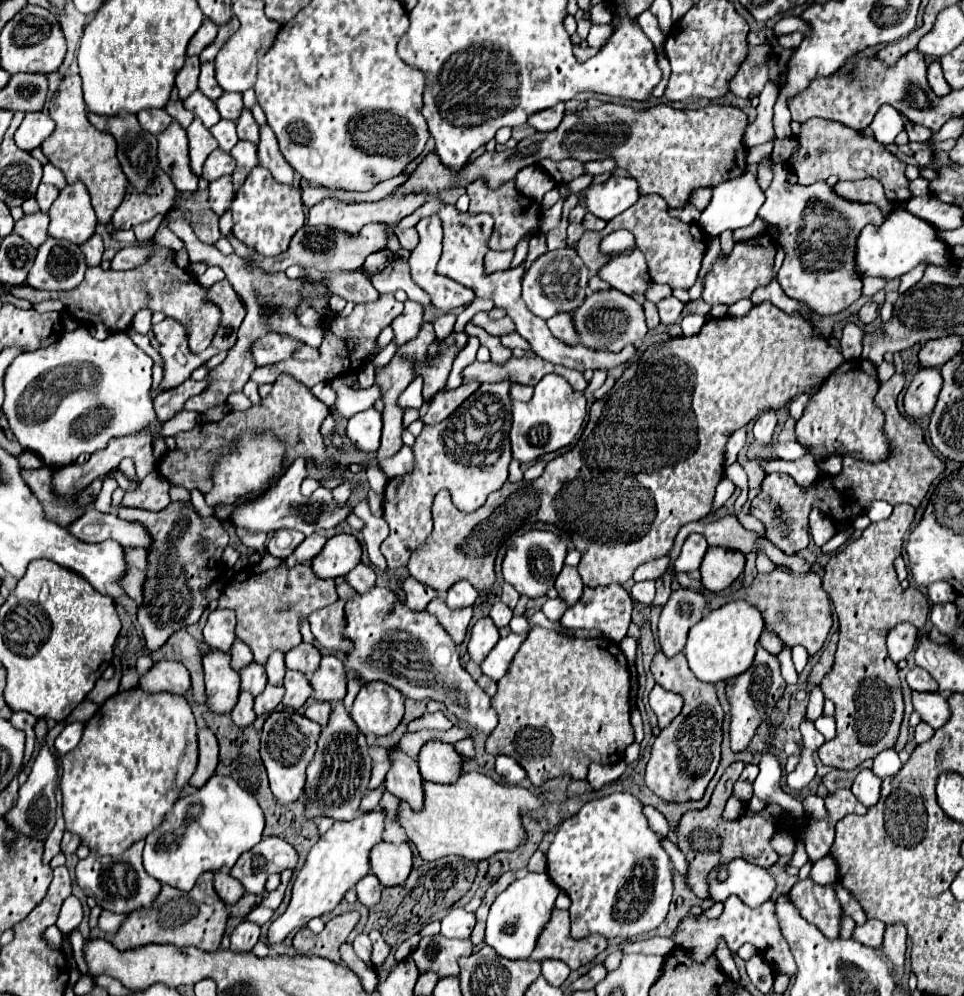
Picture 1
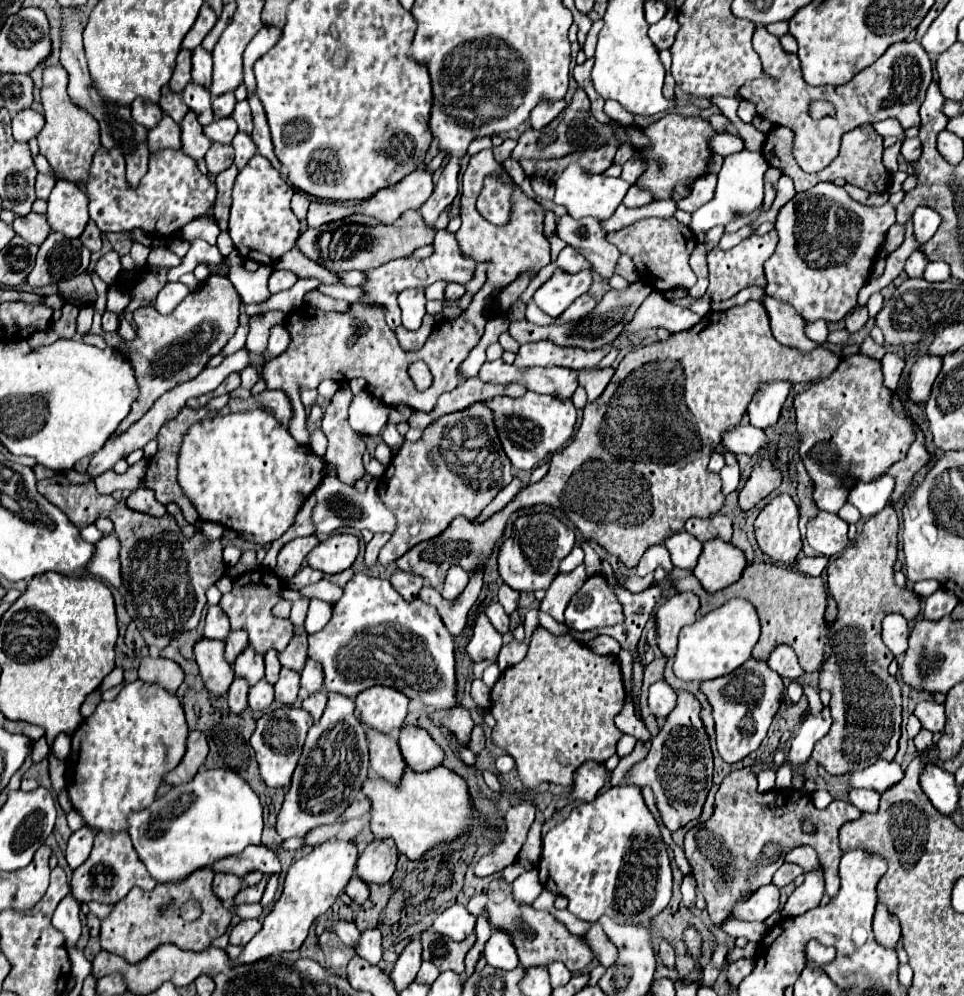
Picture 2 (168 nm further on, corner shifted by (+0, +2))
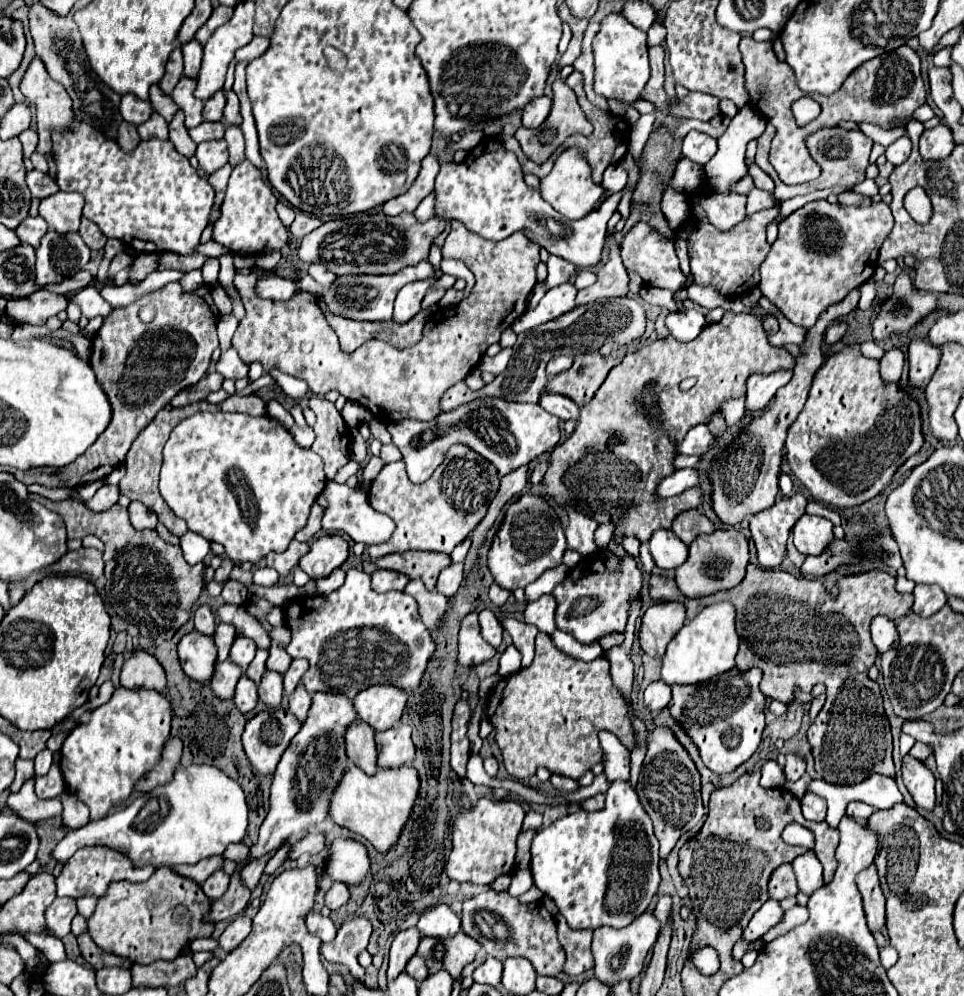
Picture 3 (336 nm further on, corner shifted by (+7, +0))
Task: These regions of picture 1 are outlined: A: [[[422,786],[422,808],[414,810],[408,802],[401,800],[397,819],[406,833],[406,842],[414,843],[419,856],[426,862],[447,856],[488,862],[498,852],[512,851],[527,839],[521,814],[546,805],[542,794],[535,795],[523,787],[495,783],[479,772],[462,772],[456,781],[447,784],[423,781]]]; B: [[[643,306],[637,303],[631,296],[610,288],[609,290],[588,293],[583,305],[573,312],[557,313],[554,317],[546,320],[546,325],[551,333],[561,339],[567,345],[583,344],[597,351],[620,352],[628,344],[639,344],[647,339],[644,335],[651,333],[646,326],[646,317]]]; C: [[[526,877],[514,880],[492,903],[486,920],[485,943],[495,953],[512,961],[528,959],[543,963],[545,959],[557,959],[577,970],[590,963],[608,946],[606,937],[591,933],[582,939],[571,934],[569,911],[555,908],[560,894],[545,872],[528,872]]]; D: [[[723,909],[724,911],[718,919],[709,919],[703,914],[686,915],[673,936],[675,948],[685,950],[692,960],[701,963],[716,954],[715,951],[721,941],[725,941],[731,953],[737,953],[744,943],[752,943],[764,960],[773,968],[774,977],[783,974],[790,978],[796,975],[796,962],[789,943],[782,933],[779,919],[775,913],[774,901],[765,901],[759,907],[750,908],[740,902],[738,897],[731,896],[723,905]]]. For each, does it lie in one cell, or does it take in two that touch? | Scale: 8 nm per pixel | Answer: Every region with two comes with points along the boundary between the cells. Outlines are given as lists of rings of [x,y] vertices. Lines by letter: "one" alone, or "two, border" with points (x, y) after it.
A: one
B: two, border (573, 312), (572, 324), (581, 343)
C: two, border (554, 908), (550, 911), (550, 916), (539, 933), (529, 957)
D: one

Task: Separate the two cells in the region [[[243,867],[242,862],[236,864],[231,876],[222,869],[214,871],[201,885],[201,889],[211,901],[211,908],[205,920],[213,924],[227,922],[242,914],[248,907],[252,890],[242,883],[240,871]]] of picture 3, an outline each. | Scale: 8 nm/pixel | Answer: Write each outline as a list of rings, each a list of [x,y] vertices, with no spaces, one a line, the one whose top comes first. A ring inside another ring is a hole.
[[[244,863],[236,864],[236,869],[230,876],[230,882],[227,891],[219,899],[211,902],[211,908],[205,920],[210,923],[218,924],[222,921],[230,921],[235,916],[244,912],[250,904],[251,891],[242,883],[240,871]]]
[[[219,869],[218,871],[214,871],[212,875],[204,881],[201,889],[203,889],[208,899],[213,902],[227,891],[229,882],[230,875],[227,872],[223,872],[222,869]]]

